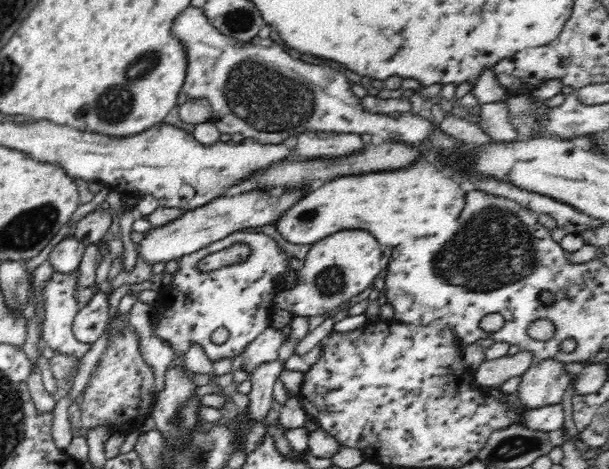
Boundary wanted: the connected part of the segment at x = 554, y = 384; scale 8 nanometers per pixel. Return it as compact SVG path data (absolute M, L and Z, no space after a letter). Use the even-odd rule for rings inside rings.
M544 360L528 367L521 375L516 388L516 400L523 410L534 410L562 402L564 390L571 376L564 373L564 364Z

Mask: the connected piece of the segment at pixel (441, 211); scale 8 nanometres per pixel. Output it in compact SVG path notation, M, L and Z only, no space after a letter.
M416 164L402 172L366 174L354 178L338 178L307 192L271 226L284 240L297 245L314 245L340 230L366 230L384 246L403 245L410 238L430 236L440 226L450 224L464 206L465 192L456 182L438 172L434 165Z

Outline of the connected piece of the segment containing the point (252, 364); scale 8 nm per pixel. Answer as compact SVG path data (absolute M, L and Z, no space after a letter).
M268 327L243 351L239 368L250 375L258 366L278 361L282 344L281 329Z

